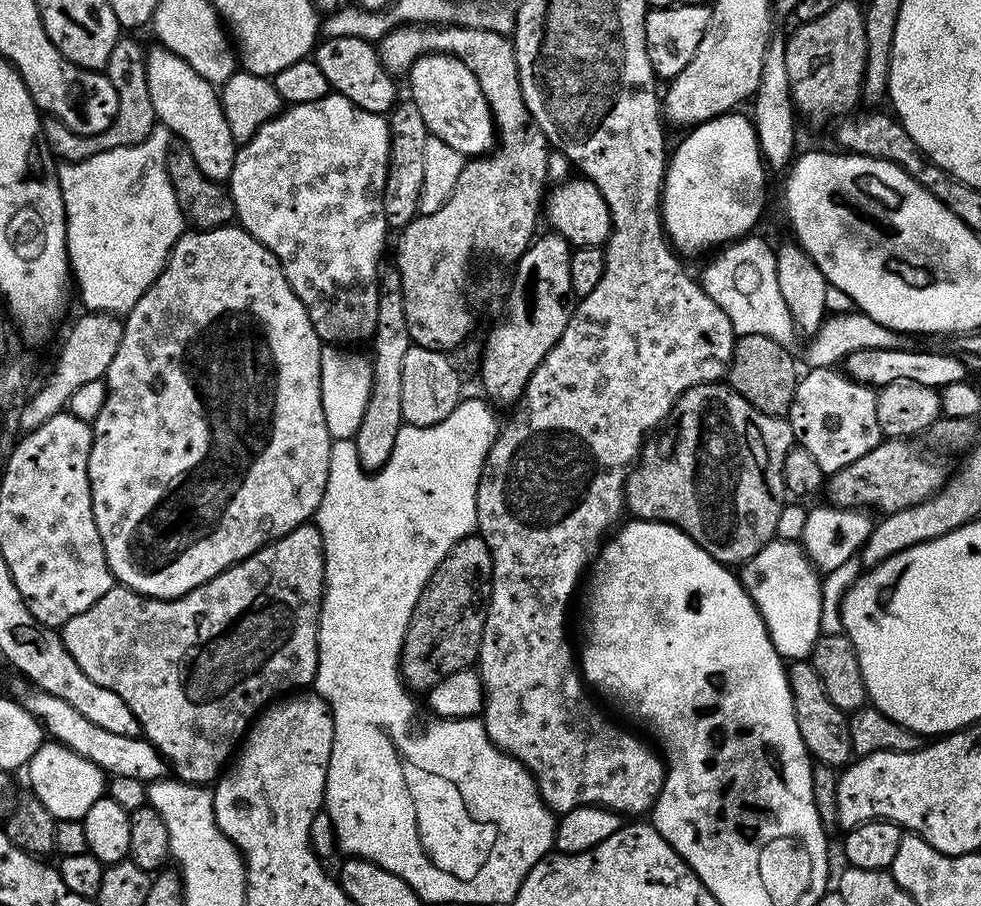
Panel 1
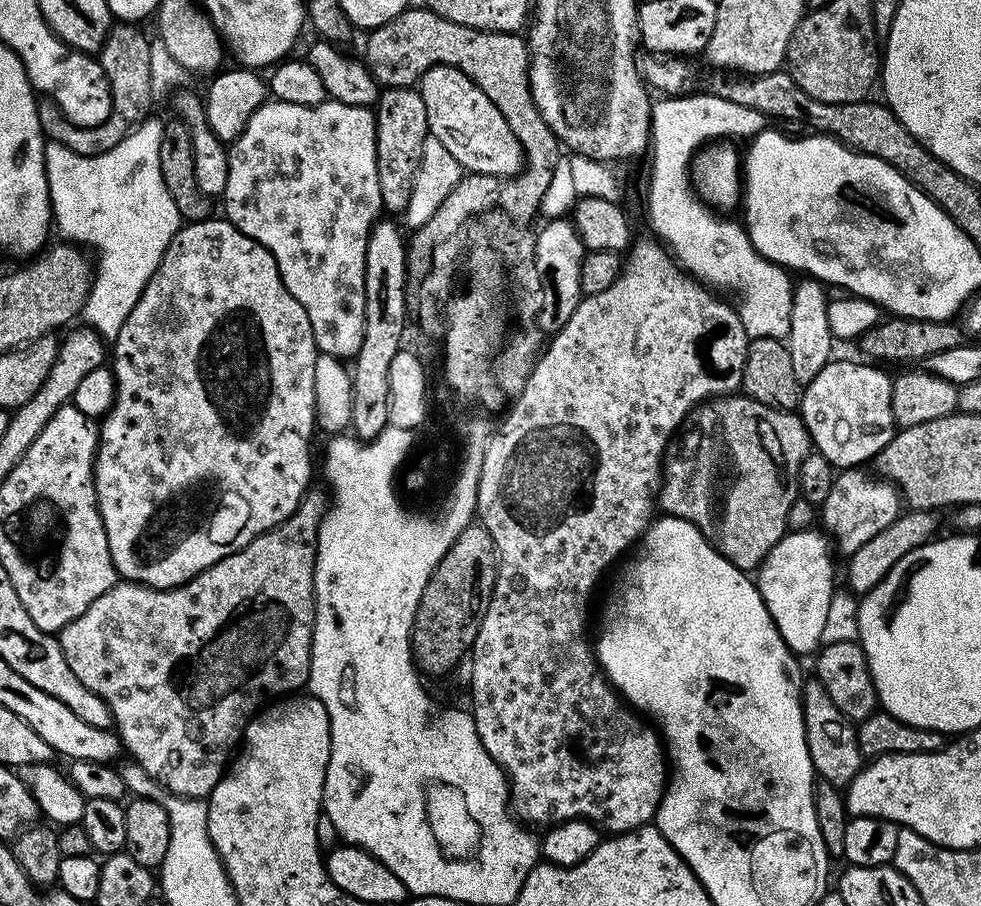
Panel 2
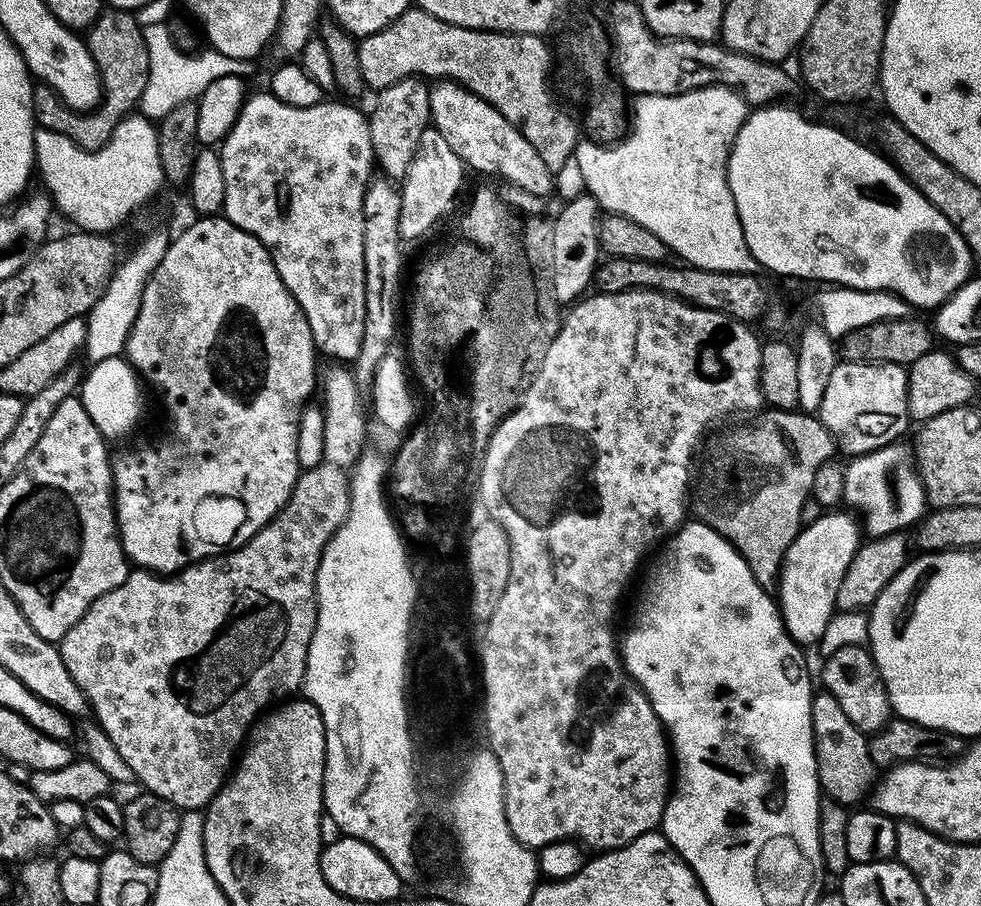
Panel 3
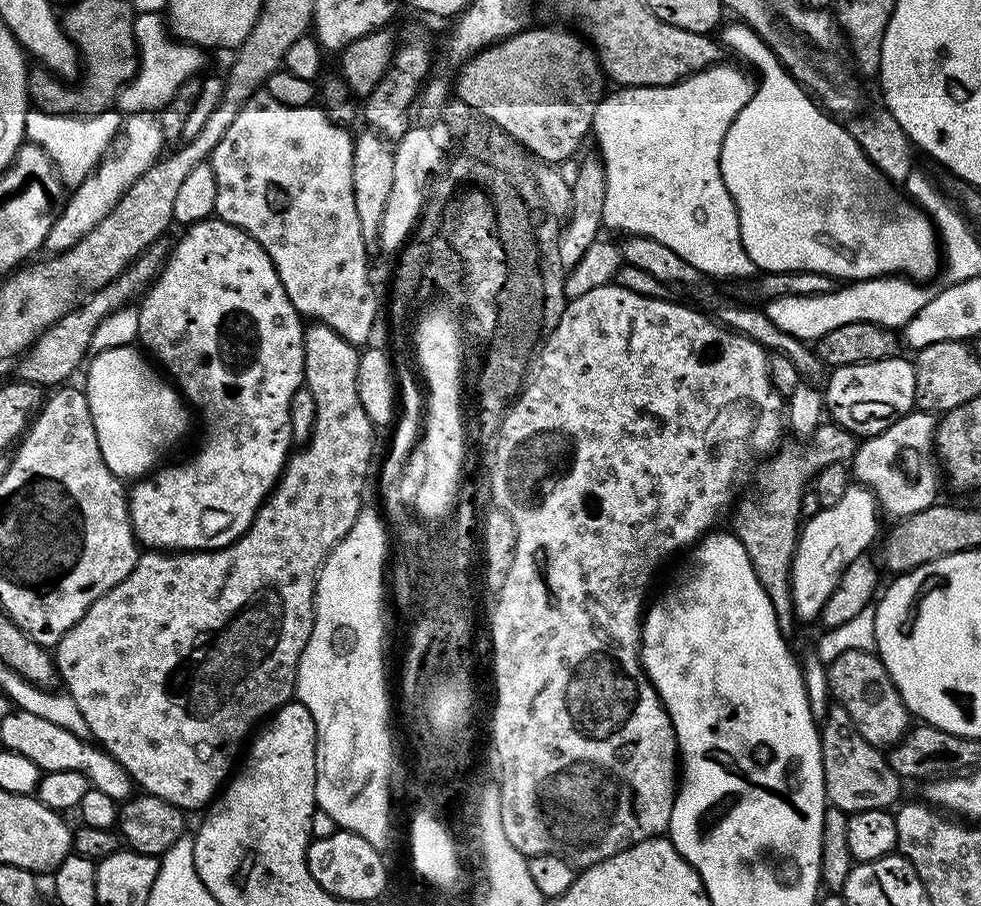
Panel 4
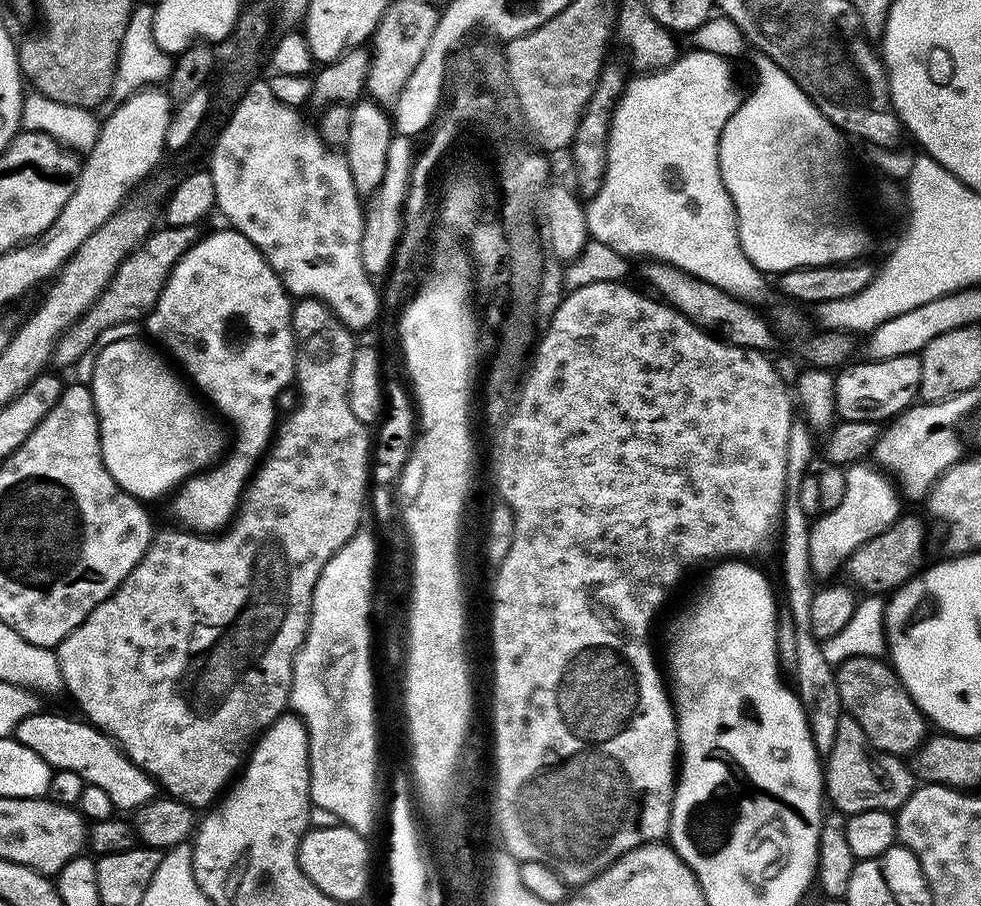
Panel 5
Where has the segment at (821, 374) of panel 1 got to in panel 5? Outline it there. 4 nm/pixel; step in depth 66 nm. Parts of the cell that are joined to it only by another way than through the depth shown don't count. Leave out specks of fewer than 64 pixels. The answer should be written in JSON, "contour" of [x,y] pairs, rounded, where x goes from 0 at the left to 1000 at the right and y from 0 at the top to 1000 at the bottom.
{"contour":[[[937,392],[882,396],[882,402],[865,401],[852,415],[852,458],[856,464],[893,468],[908,465],[935,445],[940,422]]]}

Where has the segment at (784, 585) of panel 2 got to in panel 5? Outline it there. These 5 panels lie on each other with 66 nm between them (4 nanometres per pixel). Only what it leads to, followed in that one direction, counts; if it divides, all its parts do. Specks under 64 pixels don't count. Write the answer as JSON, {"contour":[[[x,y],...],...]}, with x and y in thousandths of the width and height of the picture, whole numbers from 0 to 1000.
{"contour":[[[874,510],[863,518],[862,546],[859,547],[858,554],[854,554],[850,563],[840,565],[827,579],[825,620],[829,637],[848,636],[855,627],[857,630],[866,616],[866,611],[875,607],[875,603],[902,587],[919,568],[919,562],[917,562],[919,547],[914,535],[896,515],[886,512]]]}

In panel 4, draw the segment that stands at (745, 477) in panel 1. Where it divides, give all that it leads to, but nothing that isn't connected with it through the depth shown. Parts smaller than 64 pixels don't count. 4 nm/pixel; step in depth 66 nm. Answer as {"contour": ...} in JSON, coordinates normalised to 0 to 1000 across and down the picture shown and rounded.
{"contour":[[[837,466],[827,481],[811,489],[815,490],[796,489],[770,518],[771,544],[764,552],[749,557],[750,566],[747,567],[744,579],[756,603],[760,603],[760,611],[765,611],[765,620],[769,625],[769,634],[773,634],[773,642],[777,642],[781,656],[791,668],[791,685],[795,699],[801,704],[807,704],[813,692],[811,675],[807,671],[806,639],[807,613],[811,610],[811,597],[815,594],[818,582],[818,550],[838,518],[847,512],[867,509],[875,493],[875,483],[866,475],[850,467]]]}

